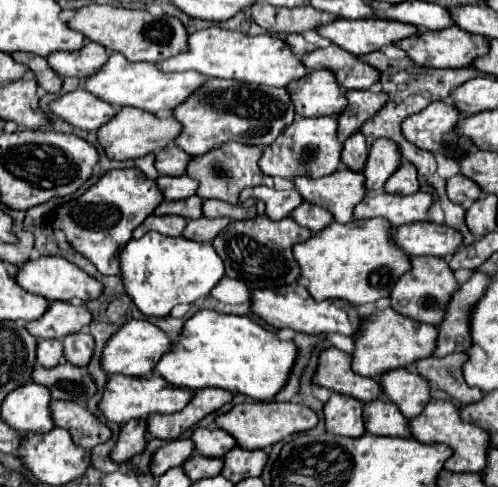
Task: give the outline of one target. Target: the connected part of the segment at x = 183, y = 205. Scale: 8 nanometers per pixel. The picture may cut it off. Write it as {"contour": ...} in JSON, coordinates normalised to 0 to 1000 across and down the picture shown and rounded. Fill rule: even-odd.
{"contour":[[[382,402],[373,411],[329,411],[309,435],[317,444],[357,439],[369,448],[402,448],[406,444],[406,411],[398,402]]]}

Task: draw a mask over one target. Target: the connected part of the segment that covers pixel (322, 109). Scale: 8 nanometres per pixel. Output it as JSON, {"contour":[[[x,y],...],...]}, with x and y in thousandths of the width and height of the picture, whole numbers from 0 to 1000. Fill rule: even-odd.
{"contour":[[[659,144],[614,148],[606,164],[586,164],[574,185],[582,189],[582,205],[590,205],[598,238],[663,238],[687,230],[695,218],[691,189]]]}

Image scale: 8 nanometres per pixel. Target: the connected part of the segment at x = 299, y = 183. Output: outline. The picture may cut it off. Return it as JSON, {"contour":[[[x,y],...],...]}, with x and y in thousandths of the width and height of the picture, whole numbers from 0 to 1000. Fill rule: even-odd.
{"contour":[[[687,345],[663,361],[631,366],[598,366],[586,370],[590,386],[598,386],[602,402],[635,423],[667,435],[675,456],[703,456],[711,423],[731,407],[731,361],[727,353],[707,353]]]}

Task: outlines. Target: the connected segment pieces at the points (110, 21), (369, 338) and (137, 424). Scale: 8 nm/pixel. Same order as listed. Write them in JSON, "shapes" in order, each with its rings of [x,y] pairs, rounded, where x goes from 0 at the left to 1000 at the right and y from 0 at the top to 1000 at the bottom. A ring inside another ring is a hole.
{"shapes":[[[[177,8],[149,21],[137,49],[185,86],[205,90],[213,103],[249,111],[261,127],[321,127],[373,103],[378,70],[365,45],[349,33],[305,33],[297,21],[261,21],[221,8]]],[[[755,632],[735,649],[735,665],[727,665],[727,682],[711,690],[711,723],[707,723],[707,756],[723,772],[759,776],[767,764],[823,752],[827,743],[855,735],[867,727],[876,706],[880,674],[867,665],[847,665],[839,657],[823,657],[791,641],[787,632]]],[[[261,862],[253,871],[245,871],[237,903],[221,928],[221,940],[229,949],[253,949],[261,945],[269,932],[281,932],[293,916],[293,867],[289,862]]]]}

